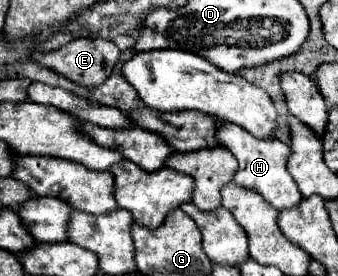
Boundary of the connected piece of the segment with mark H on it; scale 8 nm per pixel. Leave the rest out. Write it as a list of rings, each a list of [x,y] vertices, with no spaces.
[[[216,122],[220,132],[216,136],[220,136],[220,146],[228,148],[234,158],[238,160],[238,172],[234,176],[234,182],[246,188],[254,188],[258,190],[276,210],[284,210],[284,208],[292,208],[300,202],[300,190],[296,188],[296,182],[292,180],[292,176],[288,174],[286,168],[286,160],[288,160],[288,146],[276,138],[256,138],[250,132],[244,132],[244,128],[236,126],[236,124],[224,124],[224,122]]]

